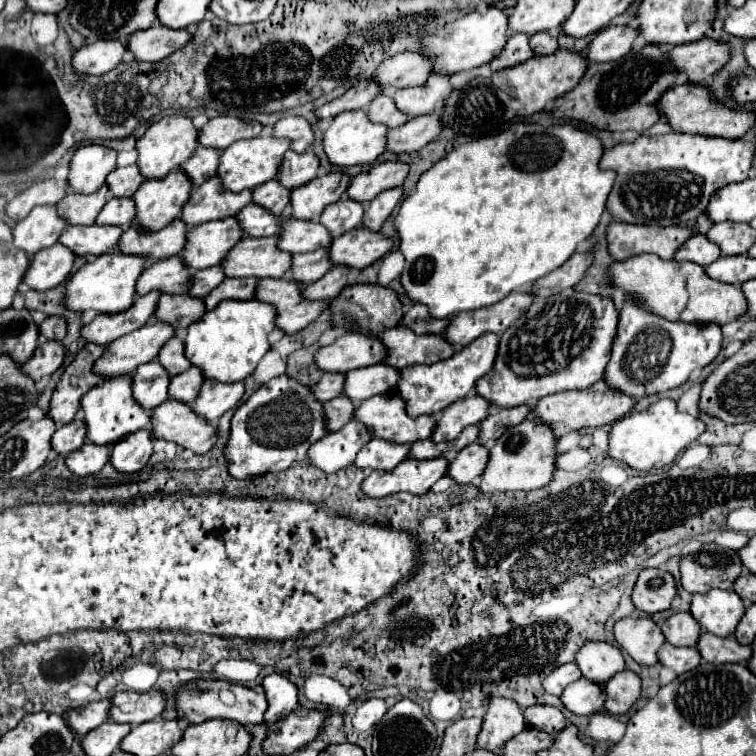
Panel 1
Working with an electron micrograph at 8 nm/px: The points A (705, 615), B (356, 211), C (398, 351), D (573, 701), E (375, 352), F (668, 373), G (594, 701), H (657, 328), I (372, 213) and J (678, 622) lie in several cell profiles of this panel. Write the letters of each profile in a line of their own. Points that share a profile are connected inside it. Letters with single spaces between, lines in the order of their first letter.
A
B
C
D G
E
F H
I
J

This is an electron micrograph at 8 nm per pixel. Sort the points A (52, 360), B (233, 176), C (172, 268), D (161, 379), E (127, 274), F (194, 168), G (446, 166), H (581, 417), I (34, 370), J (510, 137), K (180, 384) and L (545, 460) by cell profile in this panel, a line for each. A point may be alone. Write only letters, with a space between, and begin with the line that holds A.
A I
B
C
D
E
F
G J
H
K
L

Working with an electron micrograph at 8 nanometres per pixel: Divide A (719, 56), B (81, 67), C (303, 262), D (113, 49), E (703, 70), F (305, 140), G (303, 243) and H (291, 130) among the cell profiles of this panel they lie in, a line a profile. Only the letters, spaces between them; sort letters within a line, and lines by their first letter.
A E
B D
C
F H
G

